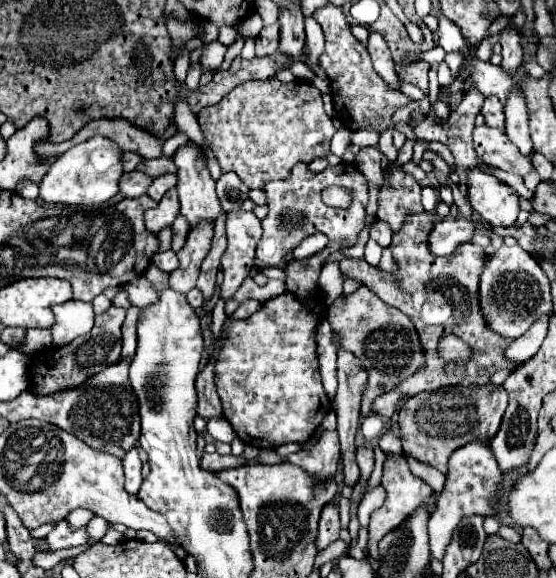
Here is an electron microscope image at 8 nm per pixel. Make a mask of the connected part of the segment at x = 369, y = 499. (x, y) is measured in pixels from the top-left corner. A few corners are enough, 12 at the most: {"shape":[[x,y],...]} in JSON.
{"shape":[[380,485],[368,491],[358,505],[360,527],[368,525],[370,513],[384,503]]}

